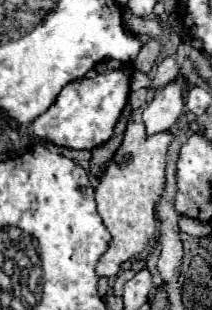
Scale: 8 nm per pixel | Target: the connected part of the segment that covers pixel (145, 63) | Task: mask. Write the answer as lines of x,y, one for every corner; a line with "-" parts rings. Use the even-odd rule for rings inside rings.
154,38
148,40
148,42
144,42
142,48
140,48
140,52
138,52
138,56
136,56
136,60
132,62
134,64
134,70
150,72
150,68
156,62
158,54
160,54
160,44

